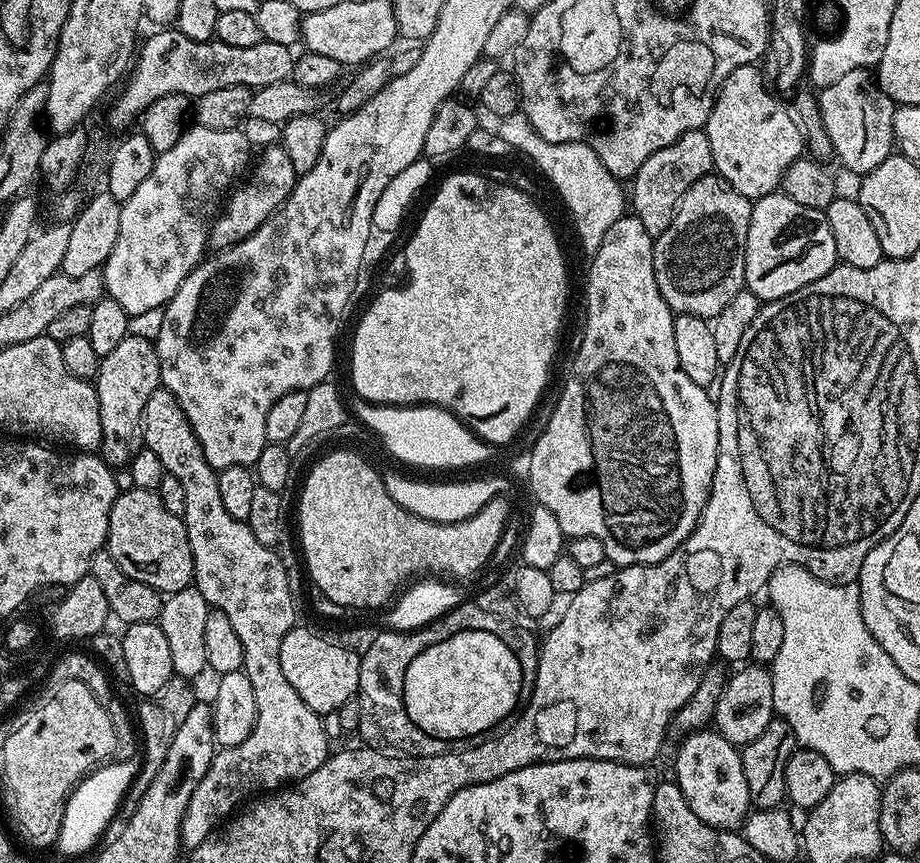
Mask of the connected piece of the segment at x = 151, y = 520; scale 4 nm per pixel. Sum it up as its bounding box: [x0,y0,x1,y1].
[106,487,194,594]

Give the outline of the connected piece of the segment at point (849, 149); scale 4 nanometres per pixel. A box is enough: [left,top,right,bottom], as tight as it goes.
[818,68,897,174]

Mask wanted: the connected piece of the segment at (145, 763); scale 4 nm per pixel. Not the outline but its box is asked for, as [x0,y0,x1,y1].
[119,675,198,818]

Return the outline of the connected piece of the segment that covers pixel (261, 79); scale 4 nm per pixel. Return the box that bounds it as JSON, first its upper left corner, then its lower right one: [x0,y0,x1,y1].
[108,30,293,129]

